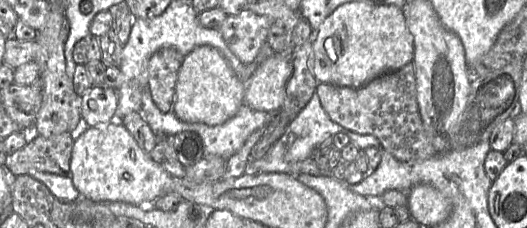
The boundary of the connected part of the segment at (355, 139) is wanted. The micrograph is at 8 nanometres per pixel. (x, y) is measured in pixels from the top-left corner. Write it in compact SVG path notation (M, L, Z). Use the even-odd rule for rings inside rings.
M314 92L307 105L288 125L282 137L273 144L267 153L258 160L248 160L245 174L291 173L291 166L294 163L310 158L313 150L319 147L325 139L338 133L347 135L350 142L354 143L360 150L365 150L369 147L380 147L380 142L375 136L358 134L333 122L321 106L319 96Z

